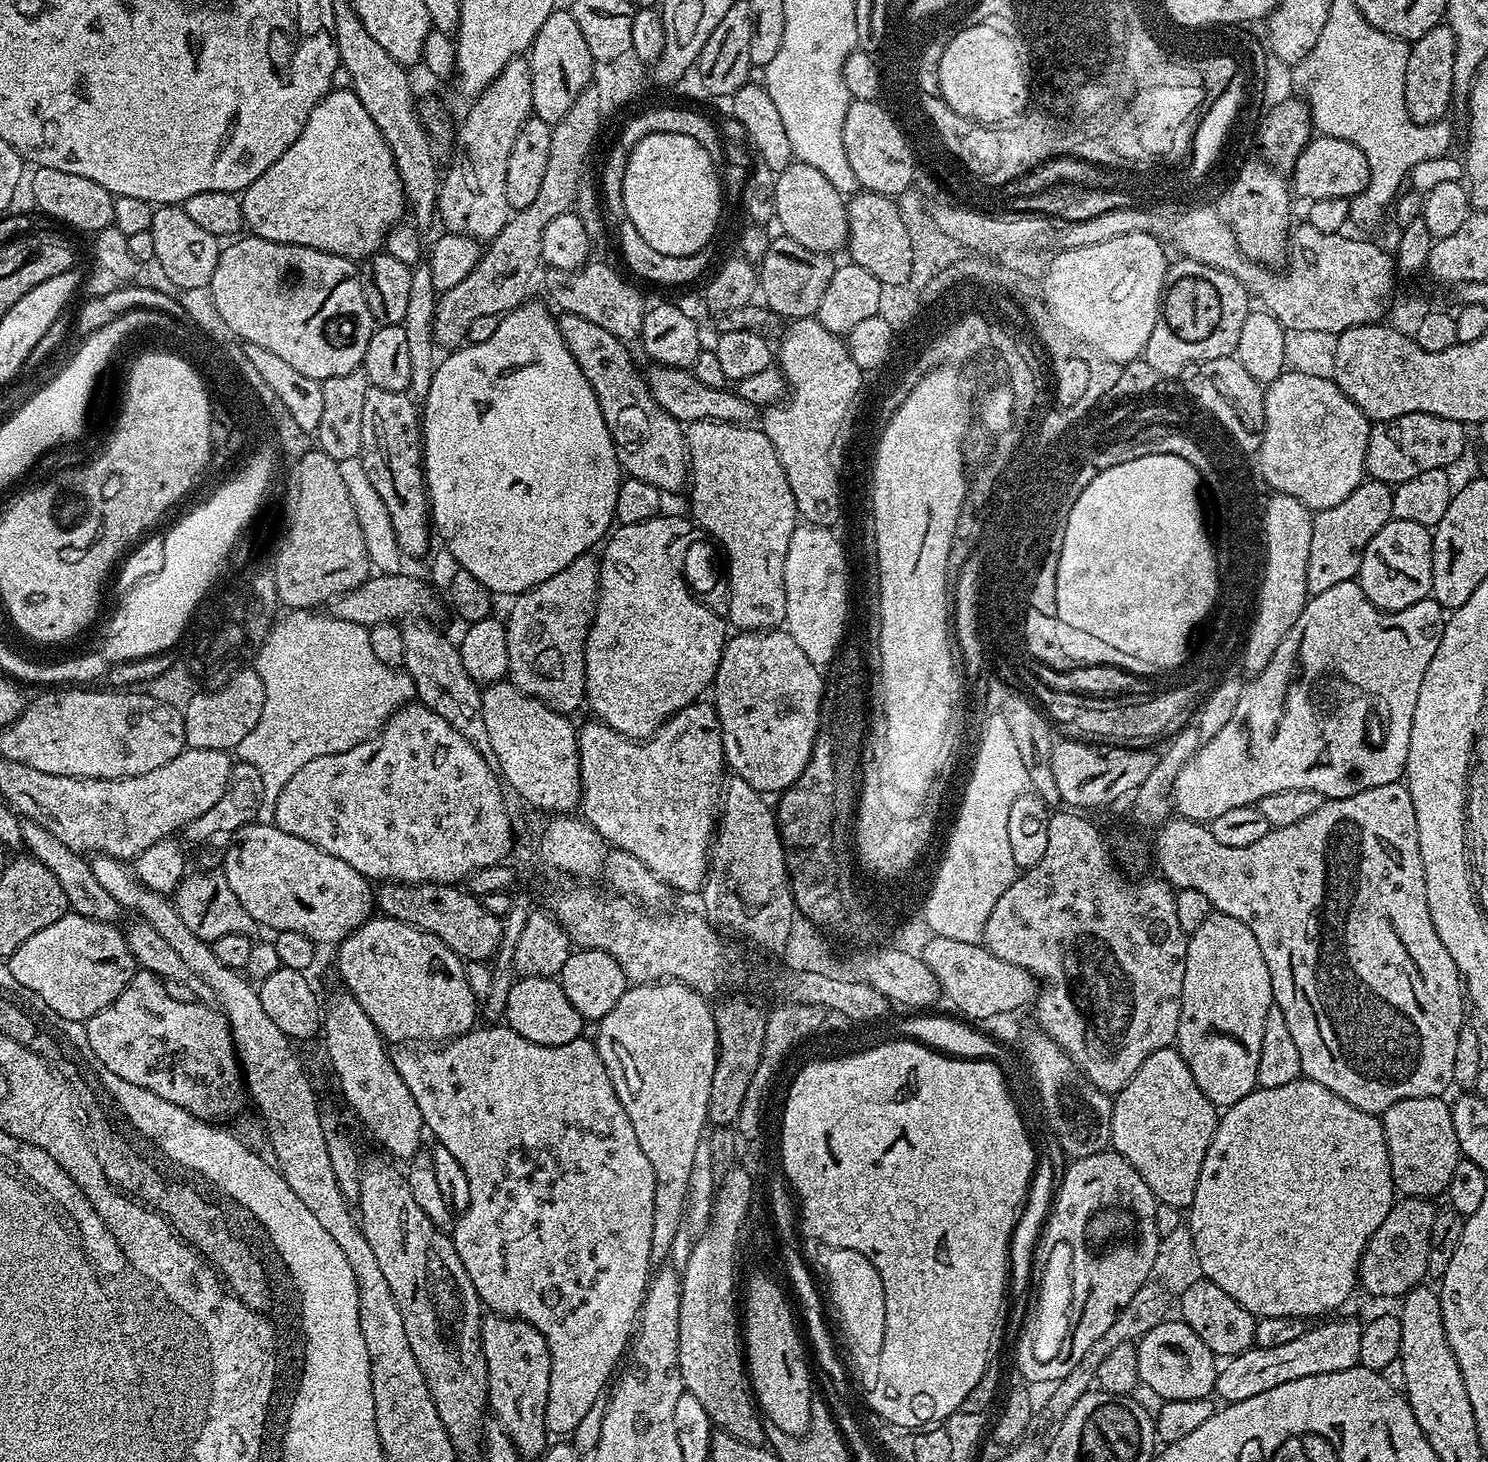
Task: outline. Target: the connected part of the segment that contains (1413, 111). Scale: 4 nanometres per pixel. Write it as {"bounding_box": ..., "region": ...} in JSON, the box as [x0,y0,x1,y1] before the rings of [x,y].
{"bounding_box":[1406,22,1456,126],"region":[[[1446,22],[1434,26],[1422,38],[1411,41],[1406,62],[1406,110],[1416,124],[1436,126],[1448,112],[1452,104],[1454,82],[1454,50],[1456,39],[1454,30]]]}

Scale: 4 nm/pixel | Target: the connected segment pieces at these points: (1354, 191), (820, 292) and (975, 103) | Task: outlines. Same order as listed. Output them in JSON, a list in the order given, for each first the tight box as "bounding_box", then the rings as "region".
[{"bounding_box":[1290,135,1370,202],"region":[[[1317,135],[1308,141],[1300,151],[1300,156],[1292,165],[1290,188],[1304,202],[1321,200],[1322,198],[1342,198],[1348,200],[1357,196],[1370,182],[1370,170],[1366,162],[1366,154],[1358,150],[1350,142],[1342,142],[1342,138],[1330,138]]]},{"bounding_box":[758,234,837,322],"region":[[[783,234],[773,235],[766,254],[758,261],[758,292],[762,304],[777,318],[785,316],[788,322],[815,317],[826,295],[826,286],[830,286],[830,278],[834,278],[836,265],[837,261],[827,252],[810,250]]]},{"bounding_box":[936,23,1024,124],"region":[[[969,23],[944,50],[939,53],[940,65],[936,72],[938,95],[948,104],[950,111],[962,114],[977,124],[994,124],[1009,120],[1016,108],[1024,104],[1024,80],[1020,80],[1020,64],[1016,64],[1016,52],[1012,52],[1012,44],[1004,40],[1004,36],[996,36],[992,28],[982,24]]]}]

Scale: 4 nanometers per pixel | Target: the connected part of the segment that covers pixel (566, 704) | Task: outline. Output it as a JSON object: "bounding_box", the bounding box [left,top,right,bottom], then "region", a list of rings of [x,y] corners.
{"bounding_box":[506,554,600,714],"region":[[[585,554],[574,558],[566,570],[558,570],[554,578],[546,578],[529,592],[521,592],[511,601],[512,609],[506,615],[506,654],[508,655],[507,679],[518,690],[535,700],[540,700],[555,712],[573,714],[585,703],[586,662],[584,643],[596,613],[596,597],[600,591],[600,562],[595,555]]]}

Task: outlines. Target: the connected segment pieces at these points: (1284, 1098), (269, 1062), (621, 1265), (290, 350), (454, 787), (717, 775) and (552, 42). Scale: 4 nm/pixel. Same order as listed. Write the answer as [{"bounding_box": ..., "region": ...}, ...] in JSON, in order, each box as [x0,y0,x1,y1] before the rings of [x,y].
[{"bounding_box":[1186,1078,1394,1318],"region":[[[1301,1078],[1294,1082],[1286,1082],[1286,1086],[1273,1088],[1257,1086],[1250,1094],[1246,1094],[1246,1098],[1242,1098],[1242,1102],[1234,1102],[1234,1106],[1230,1106],[1219,1117],[1216,1133],[1206,1150],[1206,1158],[1198,1174],[1198,1190],[1194,1190],[1194,1202],[1186,1212],[1186,1225],[1193,1235],[1203,1279],[1214,1282],[1214,1286],[1226,1290],[1226,1294],[1230,1294],[1234,1302],[1238,1302],[1253,1316],[1324,1318],[1335,1313],[1332,1312],[1335,1308],[1342,1307],[1351,1298],[1352,1291],[1357,1291],[1360,1260],[1364,1257],[1364,1248],[1374,1230],[1382,1226],[1386,1214],[1390,1214],[1393,1203],[1394,1185],[1381,1117],[1350,1106],[1350,1102],[1338,1098],[1338,1094],[1326,1090],[1326,1086],[1318,1086],[1318,1082]]]},{"bounding_box":[90,855,357,1226],"region":[[[93,855],[90,860],[93,873],[97,876],[99,885],[111,895],[121,909],[128,908],[139,919],[154,926],[158,934],[162,934],[163,940],[181,956],[186,967],[210,990],[214,990],[214,1001],[219,1011],[223,1012],[228,1028],[232,1031],[232,1043],[235,1047],[239,1063],[242,1065],[242,1080],[252,1091],[252,1098],[256,1102],[256,1108],[268,1127],[268,1144],[276,1155],[275,1167],[281,1176],[302,1198],[306,1210],[314,1214],[314,1219],[329,1226],[335,1224],[355,1223],[357,1213],[348,1212],[348,1204],[344,1201],[344,1192],[336,1181],[336,1168],[332,1165],[333,1153],[326,1150],[326,1138],[320,1121],[322,1109],[316,1105],[316,1092],[312,1089],[312,1080],[304,1069],[302,1061],[296,1057],[293,1041],[288,1039],[274,1021],[262,1010],[260,993],[257,985],[249,980],[243,971],[222,966],[218,958],[214,958],[214,950],[211,943],[198,934],[193,934],[178,918],[178,910],[175,903],[142,886],[142,882],[133,874],[131,867],[125,861],[113,856]]]},{"bounding_box":[391,1026,654,1438],"region":[[[507,1026],[480,1027],[473,1027],[472,1031],[456,1036],[439,1046],[425,1047],[428,1048],[425,1052],[419,1052],[416,1049],[419,1047],[416,1046],[397,1047],[391,1053],[391,1057],[398,1074],[402,1074],[402,1082],[406,1082],[406,1090],[414,1094],[418,1110],[422,1110],[425,1129],[431,1135],[432,1132],[436,1135],[435,1143],[441,1144],[454,1154],[469,1182],[469,1206],[455,1217],[450,1229],[454,1250],[458,1258],[462,1258],[462,1266],[466,1266],[466,1274],[478,1294],[481,1305],[489,1313],[507,1316],[509,1320],[526,1322],[534,1330],[538,1330],[538,1334],[542,1334],[542,1338],[546,1340],[550,1352],[550,1390],[546,1402],[546,1426],[553,1437],[568,1438],[578,1426],[578,1422],[582,1422],[590,1406],[599,1403],[605,1395],[614,1373],[629,1349],[634,1325],[637,1323],[640,1307],[644,1304],[644,1292],[648,1288],[650,1271],[654,1264],[654,1169],[646,1159],[646,1154],[642,1154],[642,1146],[638,1146],[634,1126],[630,1126],[630,1118],[622,1102],[618,1102],[618,1094],[614,1094],[610,1074],[606,1074],[606,1066],[602,1066],[602,1058],[591,1039],[581,1038],[574,1042],[566,1042],[562,1046],[538,1046],[538,1042],[526,1042],[522,1034]]]},{"bounding_box":[210,234,374,382],"region":[[[251,234],[241,235],[239,238],[233,239],[229,244],[232,245],[229,248],[227,245],[221,251],[218,258],[218,266],[214,266],[214,278],[210,287],[213,292],[214,303],[222,316],[223,322],[226,322],[226,326],[230,328],[236,338],[239,338],[244,344],[262,346],[262,350],[270,350],[270,354],[278,354],[278,358],[283,358],[284,361],[290,362],[290,366],[294,366],[294,370],[299,370],[301,374],[306,374],[306,378],[314,378],[321,382],[331,376],[355,372],[363,365],[366,346],[370,346],[370,338],[374,331],[374,321],[370,310],[366,306],[360,274],[357,265],[353,261],[347,260],[345,256],[335,256],[329,252],[314,250],[306,246],[270,242],[260,236]]]},{"bounding_box":[274,702,513,885],"region":[[[413,702],[399,708],[382,725],[379,732],[369,736],[358,746],[338,754],[326,754],[322,758],[314,758],[314,762],[306,762],[306,766],[302,766],[302,770],[298,770],[298,774],[294,774],[294,778],[290,778],[286,786],[282,786],[282,794],[278,794],[278,802],[274,810],[274,823],[278,830],[286,834],[294,834],[294,838],[302,838],[302,842],[310,842],[318,850],[326,854],[334,854],[334,858],[342,858],[346,866],[354,866],[354,870],[358,870],[358,874],[367,876],[369,881],[459,885],[476,869],[492,868],[495,864],[507,861],[513,851],[512,822],[504,805],[503,792],[501,777],[494,770],[490,770],[490,766],[486,764],[475,746],[432,709],[419,702]]]},{"bounding_box":[576,702,726,893],"region":[[[697,702],[688,704],[682,710],[673,712],[667,720],[661,724],[660,729],[647,740],[632,740],[628,736],[618,734],[616,730],[599,722],[591,722],[585,728],[579,729],[576,741],[578,742],[578,762],[580,763],[580,803],[579,811],[582,813],[584,821],[594,829],[604,841],[605,845],[622,850],[626,854],[634,854],[650,874],[662,878],[668,887],[680,892],[699,893],[704,886],[704,877],[707,875],[707,860],[710,855],[710,843],[714,834],[716,817],[718,814],[718,799],[722,794],[722,781],[726,776],[726,761],[724,758],[724,743],[722,742],[722,730],[720,729],[720,719],[715,707],[711,703]]]},{"bounding_box":[526,10,594,125],"region":[[[557,10],[542,22],[542,30],[538,30],[526,59],[532,79],[532,111],[547,124],[554,125],[574,106],[574,98],[593,83],[594,61],[571,11]]]}]

